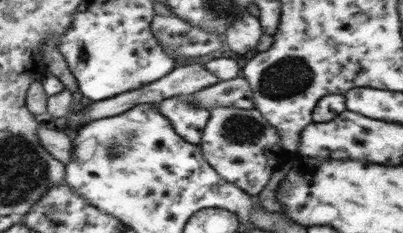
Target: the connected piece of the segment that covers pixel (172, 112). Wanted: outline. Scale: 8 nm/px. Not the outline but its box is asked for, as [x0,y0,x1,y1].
[158,95,209,144]

